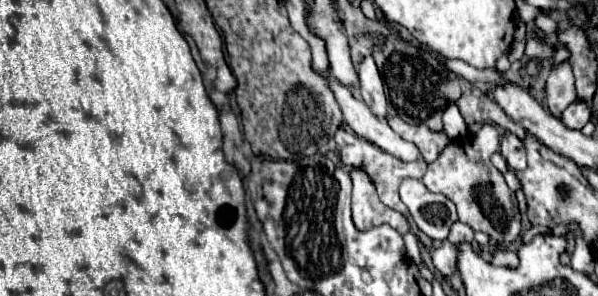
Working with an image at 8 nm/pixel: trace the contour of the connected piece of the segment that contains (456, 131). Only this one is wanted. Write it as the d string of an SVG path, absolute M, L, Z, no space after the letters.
M455 105L447 107L447 111L443 113L443 123L445 123L445 133L451 139L459 139L467 133L467 125L465 125L465 121L463 121L463 117Z

